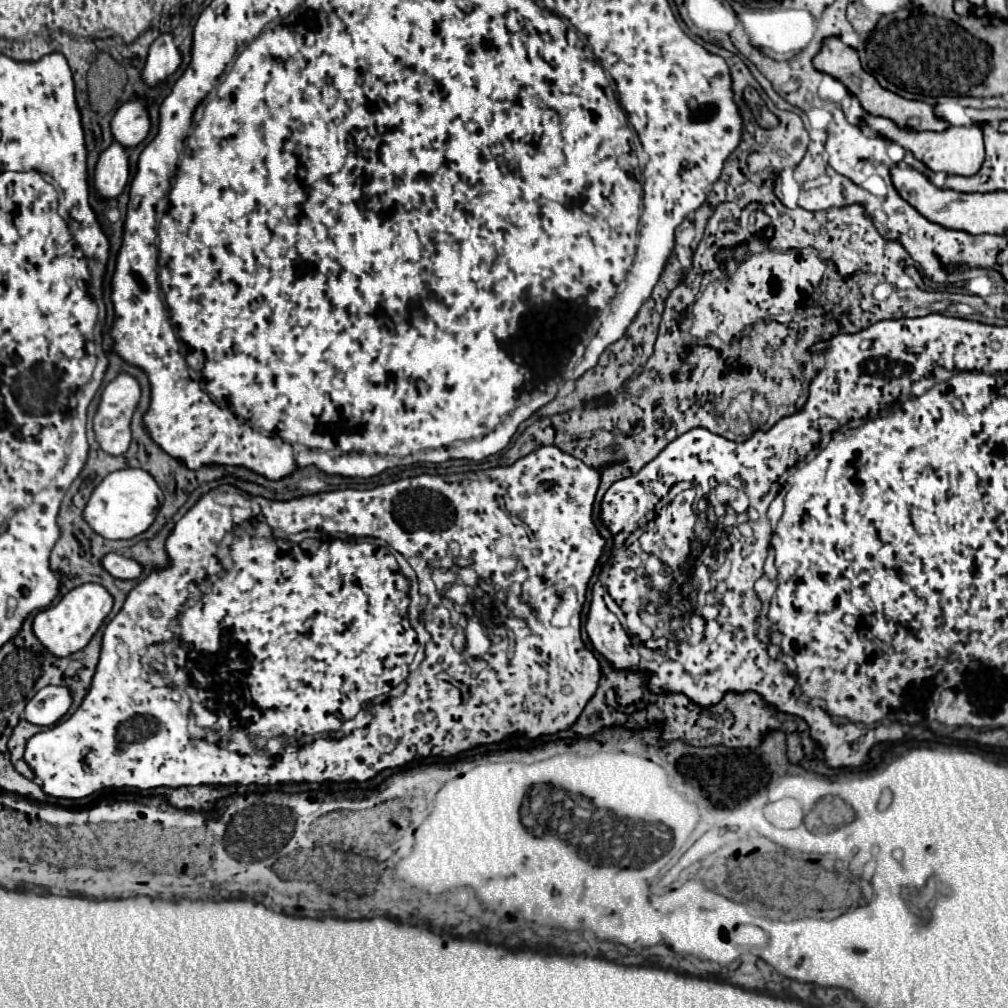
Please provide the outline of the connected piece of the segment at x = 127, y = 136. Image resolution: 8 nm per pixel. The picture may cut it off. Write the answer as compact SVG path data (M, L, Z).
M144 99L124 103L116 111L110 127L112 127L112 137L116 143L124 147L140 145L150 131L150 117L148 117Z

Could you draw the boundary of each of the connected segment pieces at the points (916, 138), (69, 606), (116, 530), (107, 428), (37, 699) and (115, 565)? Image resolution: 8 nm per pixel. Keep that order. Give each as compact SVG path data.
M864 115L862 125L870 129L874 135L886 137L894 141L896 145L904 147L910 151L918 161L922 161L930 171L942 171L946 175L962 175L962 177L972 177L980 171L980 165L984 163L984 141L982 141L982 129L980 127L948 127L942 133L916 133L910 129L902 129L894 125L890 119L884 117L874 117L874 115Z
M84 583L72 591L68 591L58 603L46 607L34 617L32 633L38 637L38 641L44 645L48 653L54 657L68 657L88 645L92 635L100 629L104 617L112 609L112 595L96 583Z
M120 469L106 475L92 491L82 517L98 535L106 539L130 539L144 533L154 523L162 501L164 495L150 473L142 469Z
M120 373L116 379L112 379L104 387L104 399L100 397L98 409L94 413L94 435L98 445L108 453L108 455L122 455L128 449L130 443L130 419L134 415L134 409L140 401L140 385L132 375Z
M44 687L40 689L24 709L26 721L42 727L54 725L72 703L72 695L66 687Z
M106 553L100 565L116 579L136 579L142 573L142 567L134 559L126 559L118 553Z

